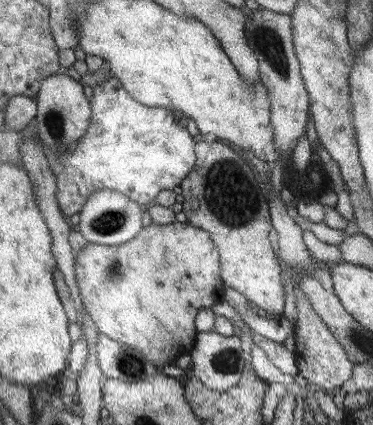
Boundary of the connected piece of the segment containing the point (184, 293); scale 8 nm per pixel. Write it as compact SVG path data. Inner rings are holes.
M178 221L172 222L171 224L151 223L143 227L131 240L117 246L86 243L85 246L75 252L74 255L74 273L76 285L79 289L80 300L82 305L86 308L88 315L91 317L93 324L97 327L98 332L111 340L139 351L149 362L161 367L174 364L178 356L190 351L194 343L194 336L197 333L194 327L194 318L197 311L211 308L214 304L223 301L224 285L220 277L219 265L219 255L217 254L217 250L215 250L215 246L211 244L209 235L204 230L191 226L188 222L179 223Z

